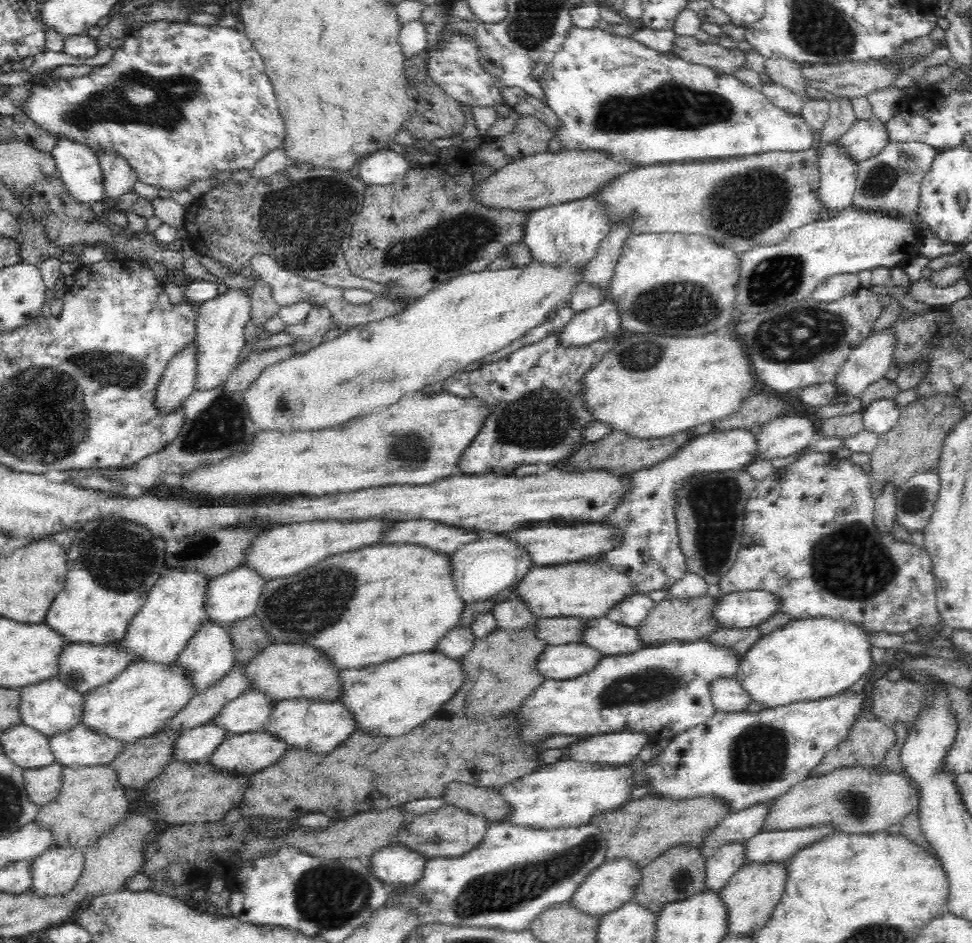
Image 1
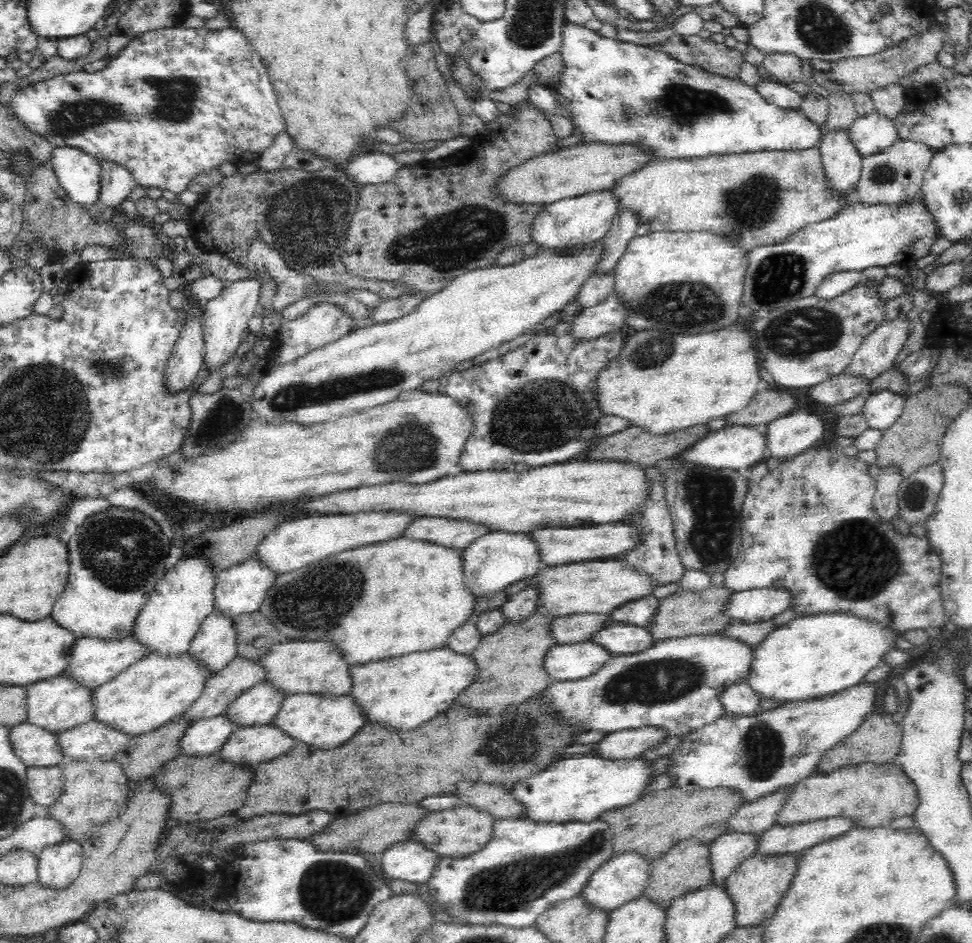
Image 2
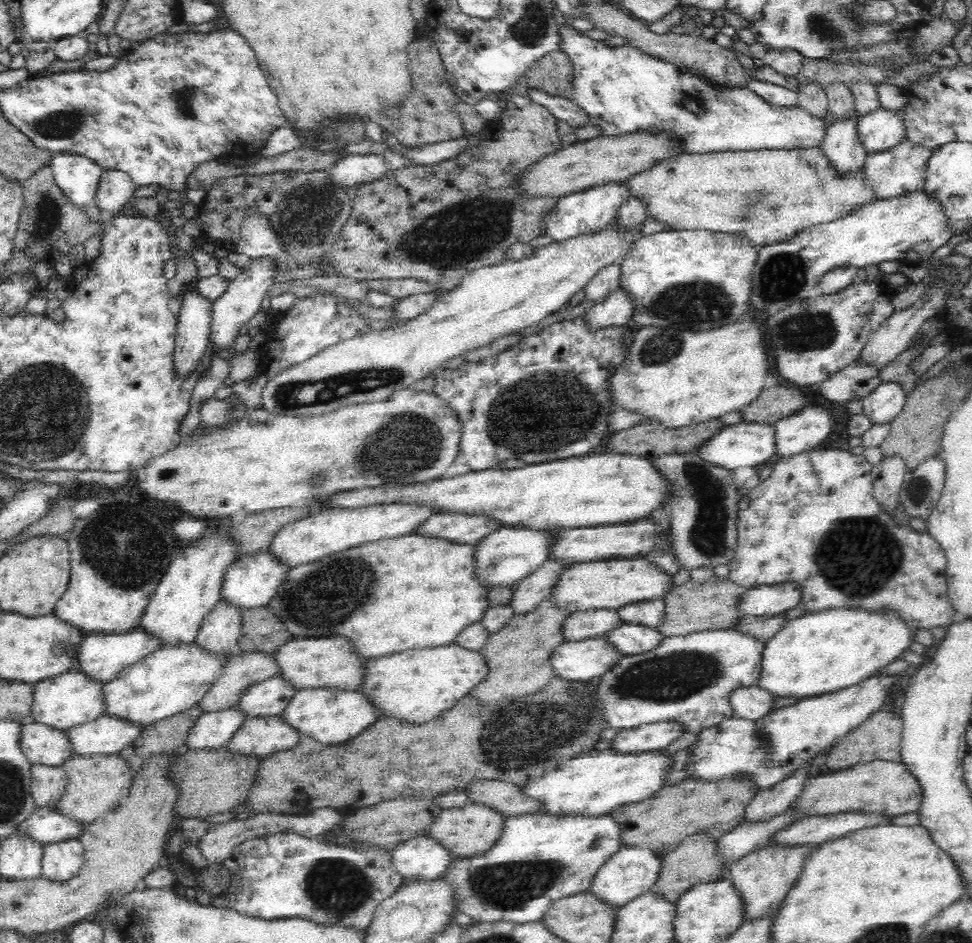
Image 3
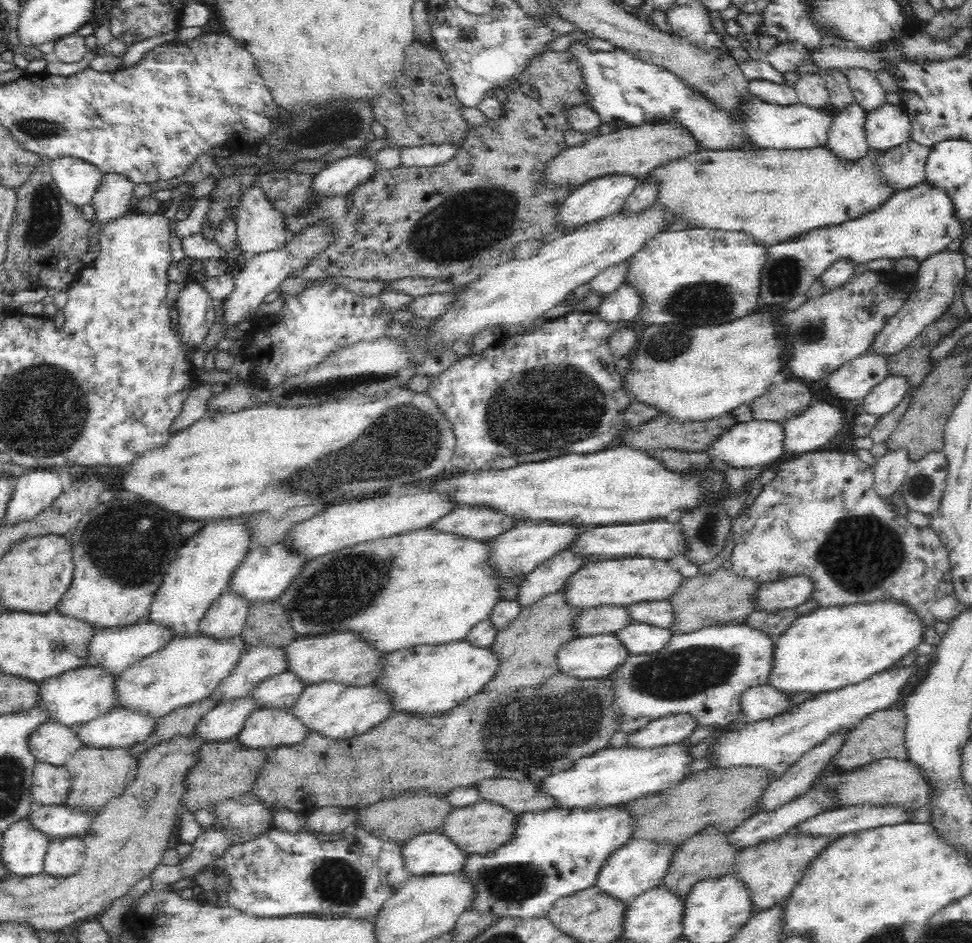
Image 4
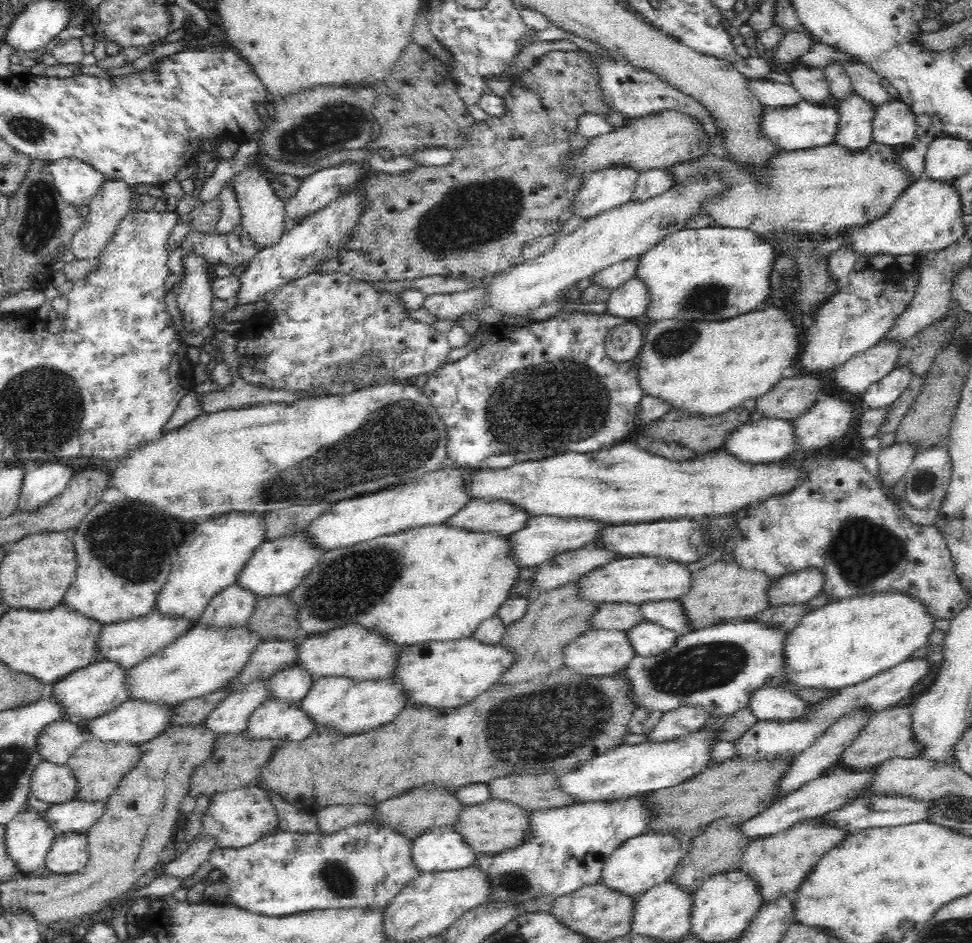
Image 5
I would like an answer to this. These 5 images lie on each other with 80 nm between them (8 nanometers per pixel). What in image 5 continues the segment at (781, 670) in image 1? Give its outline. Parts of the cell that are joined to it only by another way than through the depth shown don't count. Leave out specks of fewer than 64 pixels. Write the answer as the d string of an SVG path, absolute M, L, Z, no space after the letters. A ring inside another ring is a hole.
M898 590L828 600L824 606L808 612L802 618L800 625L788 634L788 640L786 640L788 673L792 677L792 682L800 683L801 689L826 689L834 692L834 690L860 684L908 660L918 648L928 644L928 638L934 630L934 621L935 618L931 616L928 607L918 597Z

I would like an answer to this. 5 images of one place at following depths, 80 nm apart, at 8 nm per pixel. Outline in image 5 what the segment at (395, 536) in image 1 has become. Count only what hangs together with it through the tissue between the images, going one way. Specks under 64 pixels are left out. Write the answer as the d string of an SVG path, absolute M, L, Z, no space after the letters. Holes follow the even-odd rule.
M484 497L473 498L444 523L472 531L496 531L510 535L524 528L530 517L530 511L518 507L514 501Z

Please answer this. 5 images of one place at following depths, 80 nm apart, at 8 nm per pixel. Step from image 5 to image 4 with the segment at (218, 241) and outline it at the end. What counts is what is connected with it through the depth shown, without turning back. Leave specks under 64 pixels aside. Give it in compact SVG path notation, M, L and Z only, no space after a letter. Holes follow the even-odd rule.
M201 232L182 238L181 245L185 256L188 256L188 258L200 258L202 261L232 262L232 260L238 260L238 256L244 254L240 243L237 243L230 252L226 252L216 240L204 238Z

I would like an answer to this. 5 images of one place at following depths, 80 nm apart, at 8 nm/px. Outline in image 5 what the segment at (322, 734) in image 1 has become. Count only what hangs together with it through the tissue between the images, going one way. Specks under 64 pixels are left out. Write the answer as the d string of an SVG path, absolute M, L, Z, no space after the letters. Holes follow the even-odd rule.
M348 675L318 677L300 707L316 721L316 724L332 725L344 735L362 734L388 724L411 702L405 686L394 677L381 679L354 679Z

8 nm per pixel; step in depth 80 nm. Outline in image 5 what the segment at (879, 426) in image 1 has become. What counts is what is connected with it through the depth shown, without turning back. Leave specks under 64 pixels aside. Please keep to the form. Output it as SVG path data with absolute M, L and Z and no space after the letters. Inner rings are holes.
M910 366L894 367L894 370L868 386L862 394L865 404L872 409L890 406L910 384L912 375Z

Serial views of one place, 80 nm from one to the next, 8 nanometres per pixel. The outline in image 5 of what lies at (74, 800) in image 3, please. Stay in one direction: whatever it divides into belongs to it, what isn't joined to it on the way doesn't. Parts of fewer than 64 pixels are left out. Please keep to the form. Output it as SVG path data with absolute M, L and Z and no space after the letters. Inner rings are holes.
M87 733L85 741L81 742L81 745L72 753L67 762L78 779L78 794L74 799L108 800L118 788L124 775L132 770L133 766L136 766L142 754L142 749L138 744L117 743L110 741L110 739L104 741L96 735Z

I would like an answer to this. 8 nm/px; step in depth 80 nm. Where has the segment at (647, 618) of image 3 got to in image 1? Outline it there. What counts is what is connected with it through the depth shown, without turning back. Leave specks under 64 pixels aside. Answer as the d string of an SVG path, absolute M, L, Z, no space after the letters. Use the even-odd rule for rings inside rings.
M636 593L608 610L607 618L628 627L640 627L656 603L646 593Z

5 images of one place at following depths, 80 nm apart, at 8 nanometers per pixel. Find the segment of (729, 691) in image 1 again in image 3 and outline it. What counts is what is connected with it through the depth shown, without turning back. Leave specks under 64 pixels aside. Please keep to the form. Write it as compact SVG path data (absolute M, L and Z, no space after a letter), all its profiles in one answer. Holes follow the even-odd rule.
M755 685L736 690L730 698L730 703L737 717L756 721L776 708L776 698L772 692Z

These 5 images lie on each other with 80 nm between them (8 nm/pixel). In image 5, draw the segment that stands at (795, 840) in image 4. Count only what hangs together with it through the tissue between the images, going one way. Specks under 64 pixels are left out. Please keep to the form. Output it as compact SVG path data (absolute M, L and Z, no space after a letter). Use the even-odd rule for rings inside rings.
M822 816L807 818L794 823L788 829L781 830L778 834L752 839L742 856L740 869L758 881L758 885L762 887L764 901L794 894L804 878L818 864L818 860L830 849L836 848L849 834L850 831L846 830L846 827L828 823L828 819Z

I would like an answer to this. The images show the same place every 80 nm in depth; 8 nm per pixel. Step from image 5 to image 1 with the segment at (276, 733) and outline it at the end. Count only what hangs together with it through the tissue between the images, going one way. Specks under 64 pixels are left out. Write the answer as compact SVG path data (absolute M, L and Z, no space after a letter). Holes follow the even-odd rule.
M244 731L229 734L212 754L210 763L218 770L250 776L274 764L288 749L288 743L270 731Z

